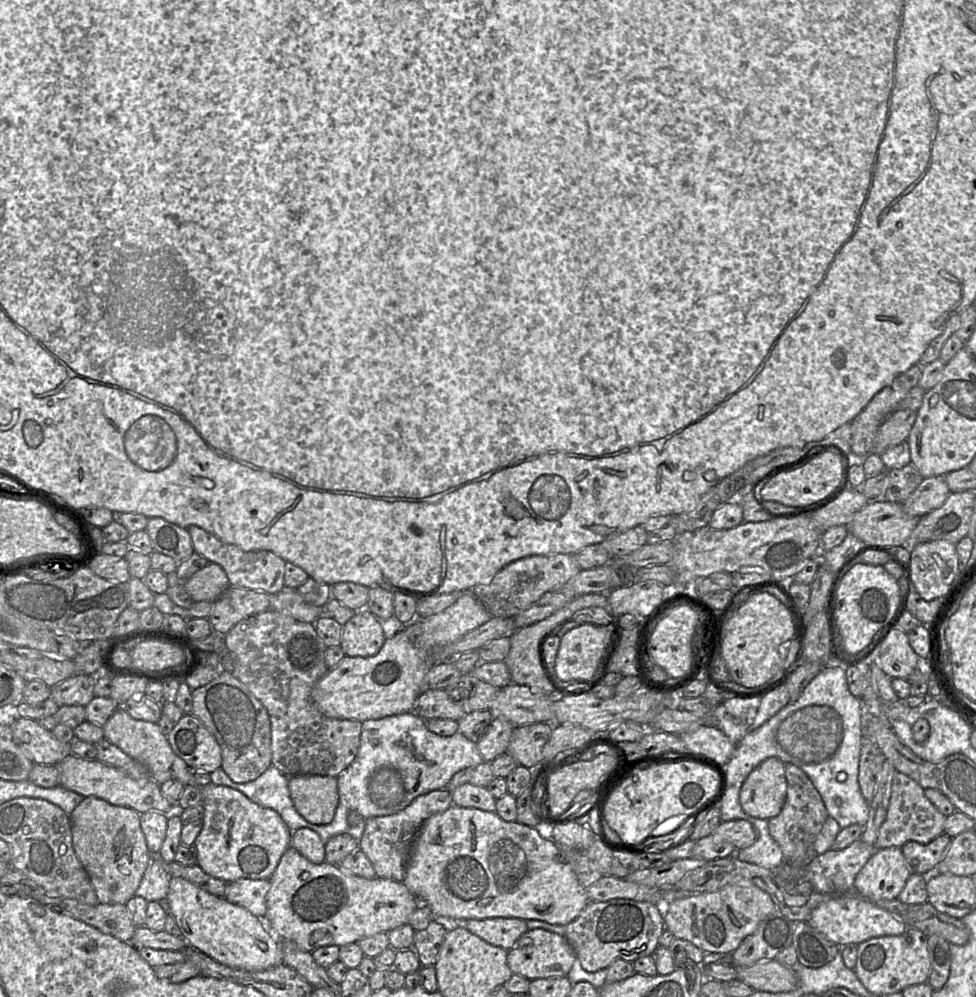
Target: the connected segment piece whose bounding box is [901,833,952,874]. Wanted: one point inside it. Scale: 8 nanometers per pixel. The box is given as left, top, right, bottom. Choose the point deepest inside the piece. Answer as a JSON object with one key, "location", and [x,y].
{"location":[921,858]}

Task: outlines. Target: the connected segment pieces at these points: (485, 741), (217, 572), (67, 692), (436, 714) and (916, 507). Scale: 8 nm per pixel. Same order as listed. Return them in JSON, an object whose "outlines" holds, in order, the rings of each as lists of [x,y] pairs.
{"outlines":[[[[495,716],[484,735],[476,743],[485,762],[492,762],[506,752],[514,725],[508,720]]],[[[213,562],[196,571],[184,584],[184,588],[194,602],[214,602],[229,587],[230,583],[225,571]]],[[[78,674],[51,687],[51,696],[57,705],[86,706],[94,698],[96,675]]],[[[444,689],[421,692],[414,702],[413,712],[423,719],[452,719],[459,721],[465,714],[461,704],[452,701]]],[[[944,476],[924,478],[920,485],[902,502],[904,511],[922,517],[941,507],[950,494]]]]}

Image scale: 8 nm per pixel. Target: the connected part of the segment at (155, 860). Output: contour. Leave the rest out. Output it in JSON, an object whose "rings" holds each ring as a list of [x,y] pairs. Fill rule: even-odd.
{"rings":[[[152,856],[136,895],[148,902],[165,899],[169,892],[171,878],[165,870],[164,861],[159,856]]]}

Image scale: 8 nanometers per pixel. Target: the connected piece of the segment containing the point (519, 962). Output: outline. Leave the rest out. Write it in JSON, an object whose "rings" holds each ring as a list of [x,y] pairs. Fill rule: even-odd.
{"rings":[[[541,928],[522,934],[507,953],[507,963],[513,974],[521,975],[530,981],[538,978],[566,977],[575,959],[576,954],[565,935]]]}

